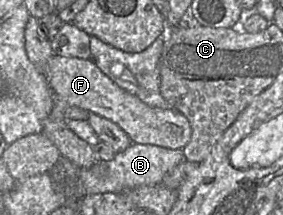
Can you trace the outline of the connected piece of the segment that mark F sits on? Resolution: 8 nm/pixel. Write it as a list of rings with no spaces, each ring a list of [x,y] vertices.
[[[53,55],[46,63],[43,74],[54,96],[54,107],[49,116],[54,121],[65,120],[64,114],[68,107],[78,107],[118,125],[132,144],[182,150],[191,139],[191,125],[184,115],[171,107],[160,109],[146,105],[115,84],[92,59]]]

